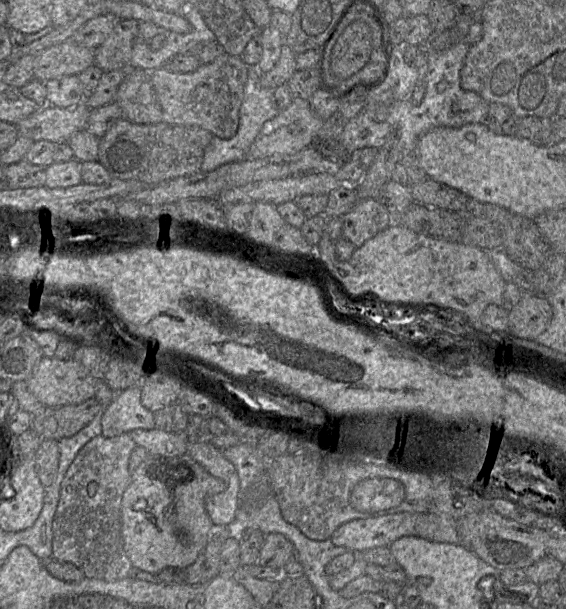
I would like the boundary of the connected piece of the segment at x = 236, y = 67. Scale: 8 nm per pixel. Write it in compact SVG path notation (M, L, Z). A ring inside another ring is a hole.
M223 53L212 63L190 73L174 73L166 68L151 71L150 79L162 109L163 122L197 126L221 139L233 138L239 126L239 110L250 69L241 56Z

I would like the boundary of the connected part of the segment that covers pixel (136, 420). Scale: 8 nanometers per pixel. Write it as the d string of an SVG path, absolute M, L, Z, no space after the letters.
M140 385L115 394L101 419L102 435L115 437L135 429L155 428L154 413L141 403Z

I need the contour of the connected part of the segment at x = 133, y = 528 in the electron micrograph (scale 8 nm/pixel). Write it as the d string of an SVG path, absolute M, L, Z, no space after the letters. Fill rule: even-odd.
M187 453L173 458L150 456L131 474L130 483L121 500L121 538L123 549L133 567L157 574L166 567L184 569L194 563L205 547L214 524L205 509L206 498L223 492L226 483L212 476L202 465ZM165 463L174 463L174 475L165 468Z

